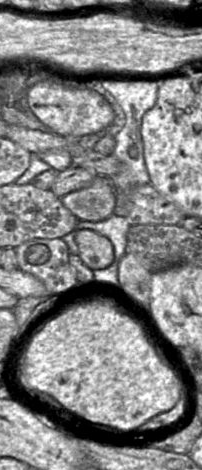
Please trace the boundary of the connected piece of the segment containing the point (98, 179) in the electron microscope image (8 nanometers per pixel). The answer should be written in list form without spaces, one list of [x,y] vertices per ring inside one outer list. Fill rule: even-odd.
[[[96,176],[91,185],[60,198],[62,204],[79,220],[98,222],[114,213],[115,189],[110,176]]]

